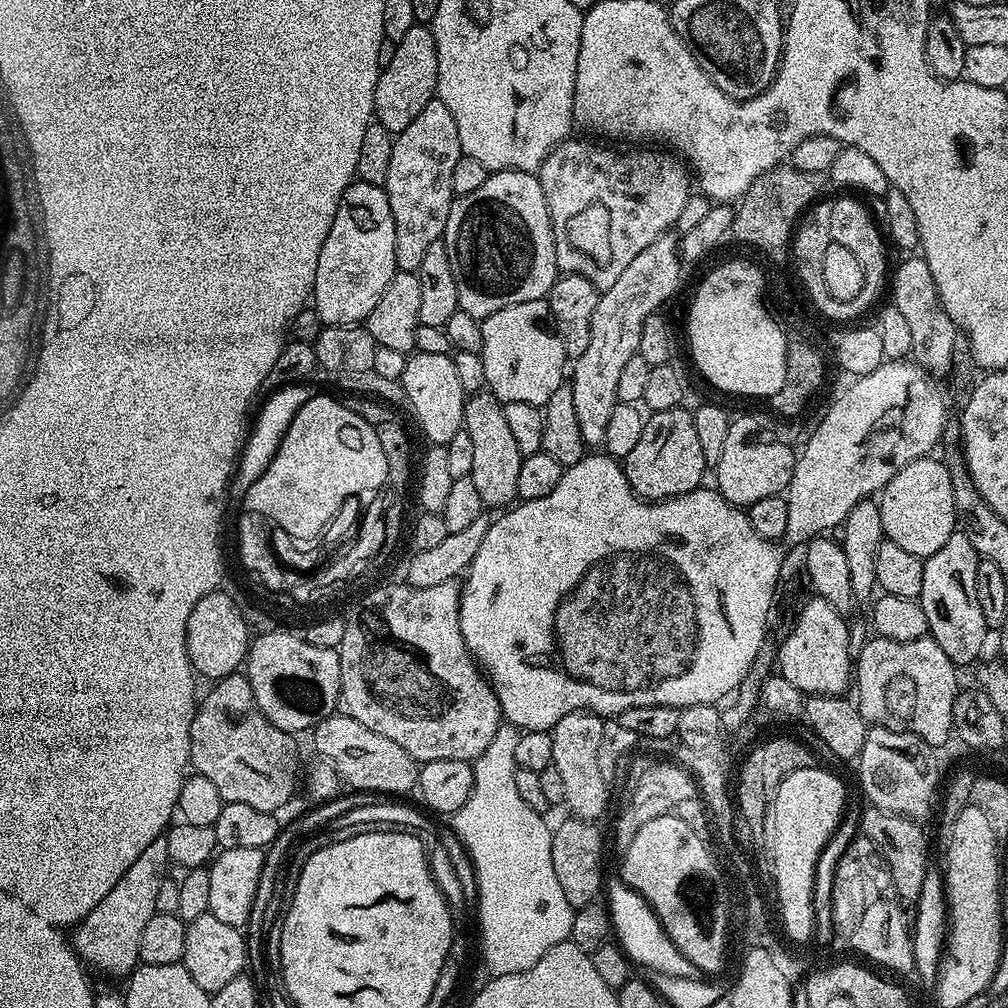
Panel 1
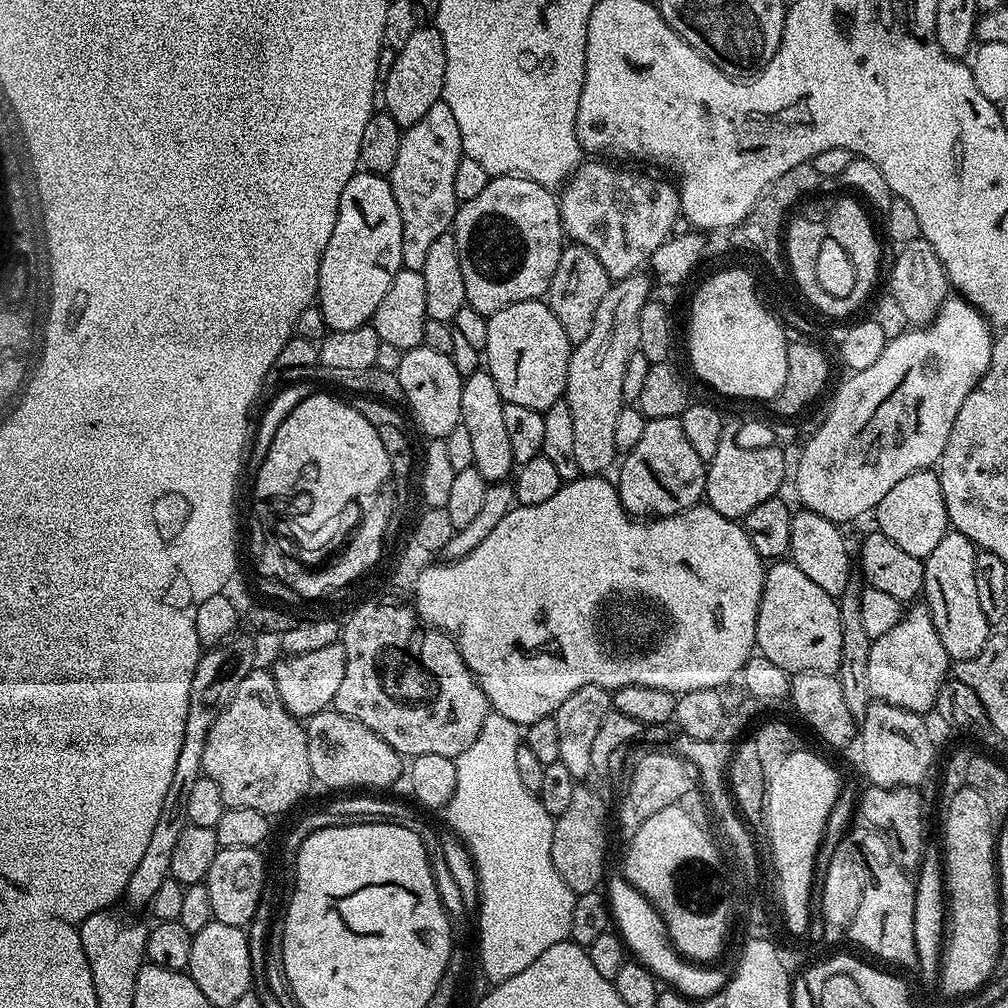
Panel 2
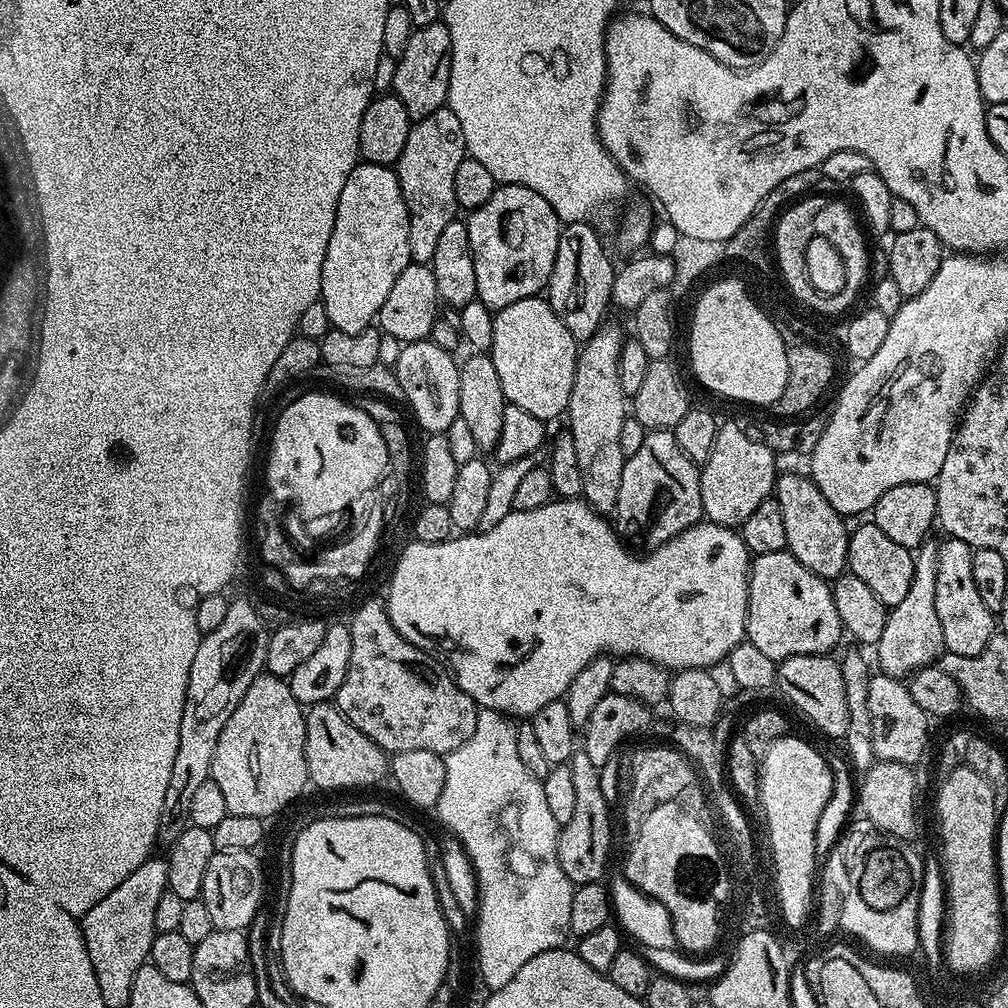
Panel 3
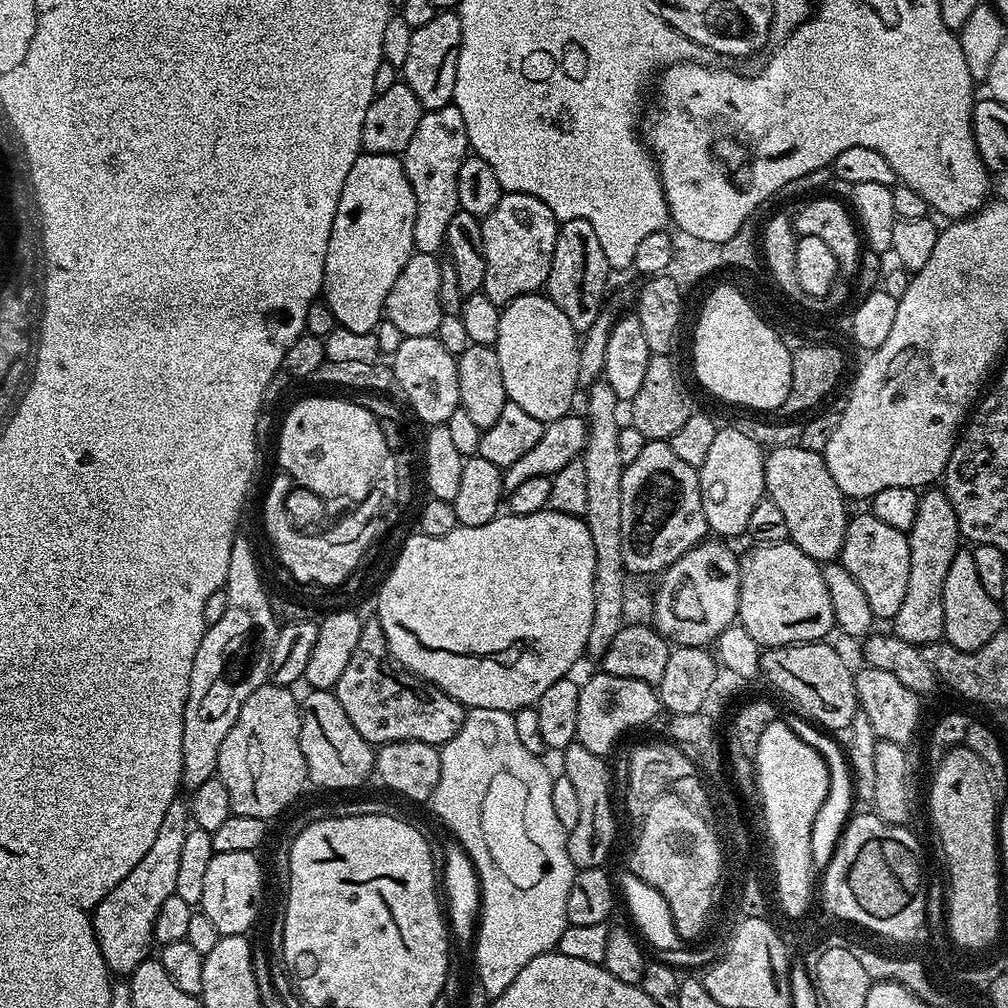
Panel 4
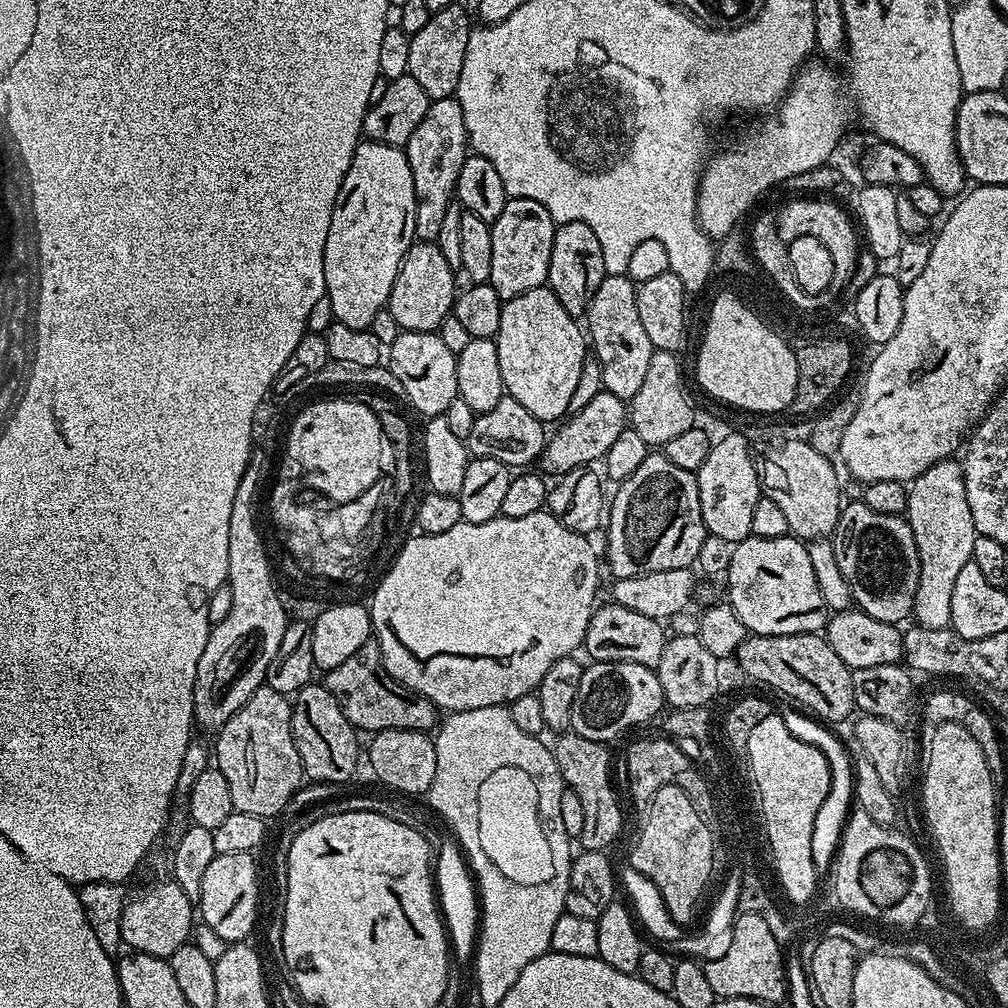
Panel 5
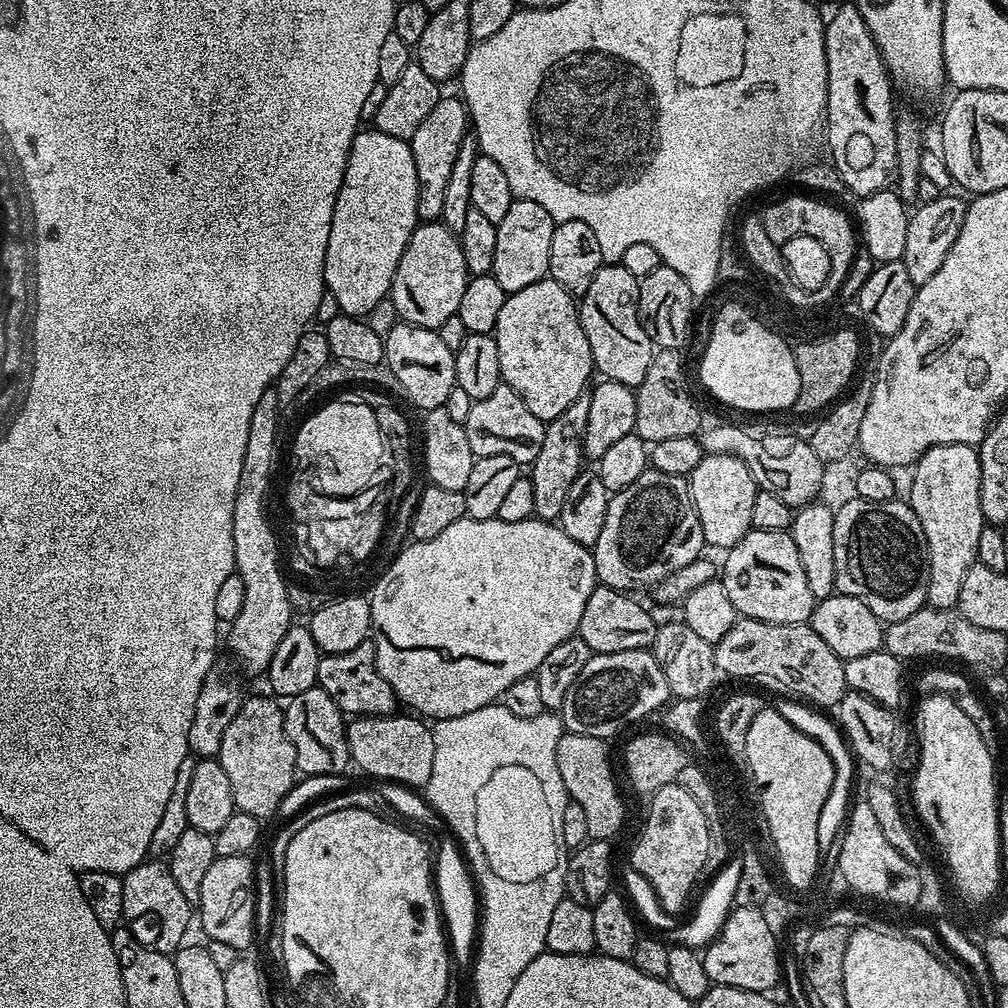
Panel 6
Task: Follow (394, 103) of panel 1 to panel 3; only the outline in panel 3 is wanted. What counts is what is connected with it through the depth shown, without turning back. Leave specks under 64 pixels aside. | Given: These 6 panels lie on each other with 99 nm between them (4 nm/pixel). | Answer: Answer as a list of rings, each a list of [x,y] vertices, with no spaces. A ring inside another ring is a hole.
[[[443,22],[412,31],[410,42],[406,42],[406,50],[402,50],[402,54],[395,61],[396,69],[392,72],[391,91],[404,103],[413,121],[426,118],[426,114],[434,114],[434,110],[447,105],[451,61],[450,30],[446,30]]]

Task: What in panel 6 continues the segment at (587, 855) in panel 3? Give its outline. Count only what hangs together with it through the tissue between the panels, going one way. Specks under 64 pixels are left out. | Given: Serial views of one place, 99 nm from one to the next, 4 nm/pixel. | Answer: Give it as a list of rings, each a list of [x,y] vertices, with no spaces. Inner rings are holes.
[[[565,731],[556,747],[558,774],[562,774],[571,803],[582,806],[586,813],[588,835],[593,840],[611,841],[624,824],[624,800],[612,777],[612,760],[608,757],[607,739],[590,734]]]

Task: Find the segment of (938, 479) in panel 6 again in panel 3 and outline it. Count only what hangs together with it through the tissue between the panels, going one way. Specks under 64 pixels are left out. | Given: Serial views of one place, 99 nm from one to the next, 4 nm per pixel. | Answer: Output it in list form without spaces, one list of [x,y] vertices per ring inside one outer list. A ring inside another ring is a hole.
[[[925,542],[914,552],[914,579],[910,591],[898,606],[890,609],[886,618],[886,630],[875,644],[874,652],[880,659],[879,671],[886,676],[907,678],[919,668],[935,665],[946,649],[942,638],[942,622],[938,622],[938,610],[934,607],[934,585],[938,579],[938,547]]]

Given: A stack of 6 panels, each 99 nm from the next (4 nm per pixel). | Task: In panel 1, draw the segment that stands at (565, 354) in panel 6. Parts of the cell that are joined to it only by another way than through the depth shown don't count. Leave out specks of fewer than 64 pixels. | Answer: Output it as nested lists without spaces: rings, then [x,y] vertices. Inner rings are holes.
[[[547,299],[534,302],[518,302],[518,306],[506,306],[506,310],[498,310],[487,316],[480,325],[482,330],[482,366],[486,370],[484,383],[487,391],[497,396],[504,404],[510,402],[530,402],[543,406],[558,390],[558,386],[566,380],[566,357],[562,338],[557,334],[552,323],[552,311],[548,309]]]

